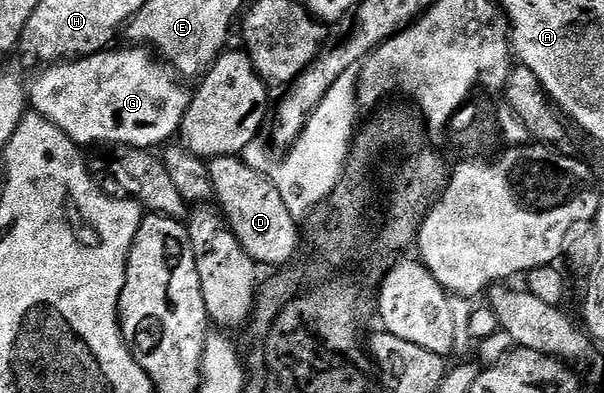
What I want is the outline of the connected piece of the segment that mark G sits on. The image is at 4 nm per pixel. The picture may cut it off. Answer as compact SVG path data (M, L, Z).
M108 48L100 53L90 54L87 58L63 60L43 68L43 71L29 82L30 109L36 114L45 116L49 124L57 124L57 128L68 134L80 148L95 148L100 144L110 144L130 146L133 150L151 150L156 148L155 146L162 147L170 143L178 135L185 120L192 91L186 90L182 86L184 83L150 49L115 49Z

